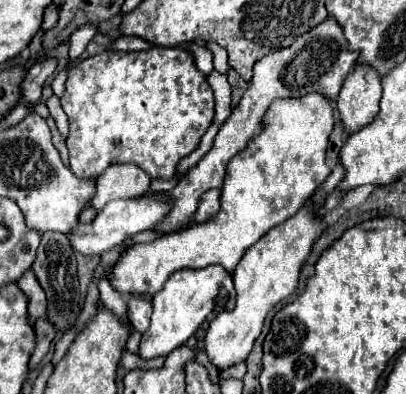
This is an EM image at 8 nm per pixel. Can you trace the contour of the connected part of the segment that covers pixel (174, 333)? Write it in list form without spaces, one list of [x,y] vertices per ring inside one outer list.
[[[207,265],[203,269],[183,269],[173,273],[165,283],[165,287],[151,299],[153,303],[151,325],[141,337],[139,357],[145,361],[155,357],[167,357],[173,349],[183,345],[213,311],[215,295],[219,293],[219,289],[225,289],[229,299],[235,299],[233,277],[221,265]]]

